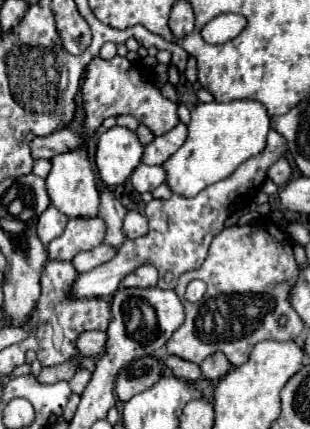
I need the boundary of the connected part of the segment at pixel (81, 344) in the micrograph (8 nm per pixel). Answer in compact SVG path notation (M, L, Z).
M82 331L76 339L76 349L86 357L100 355L104 351L104 333L102 331Z

